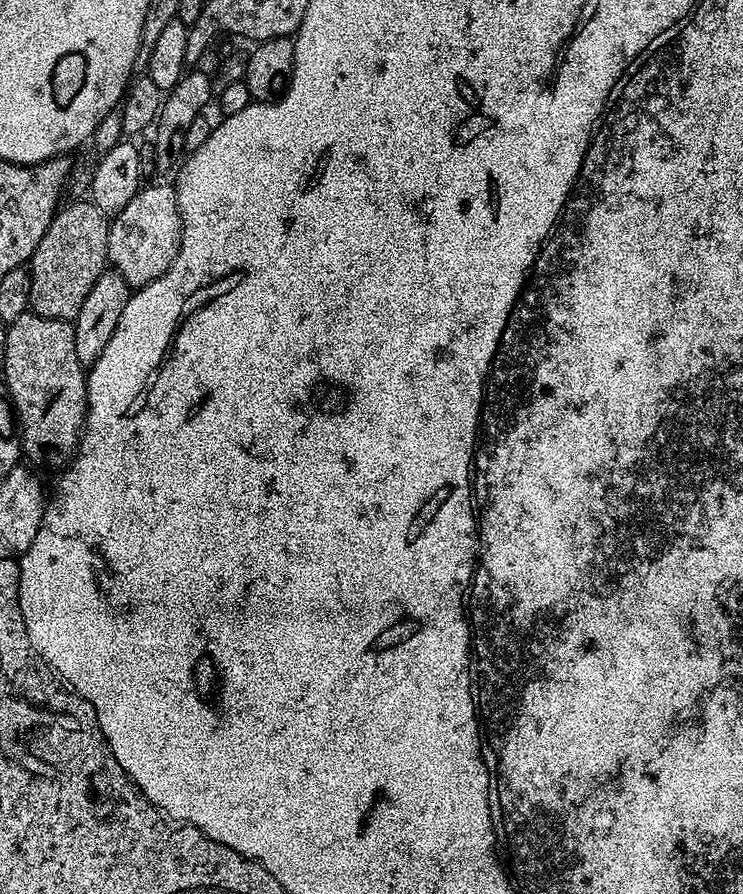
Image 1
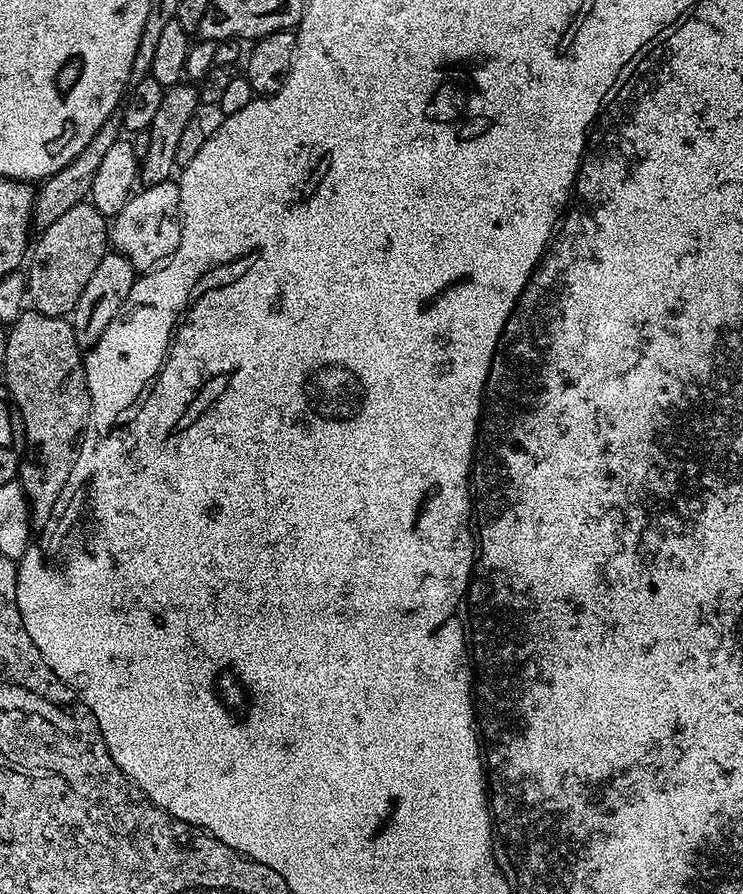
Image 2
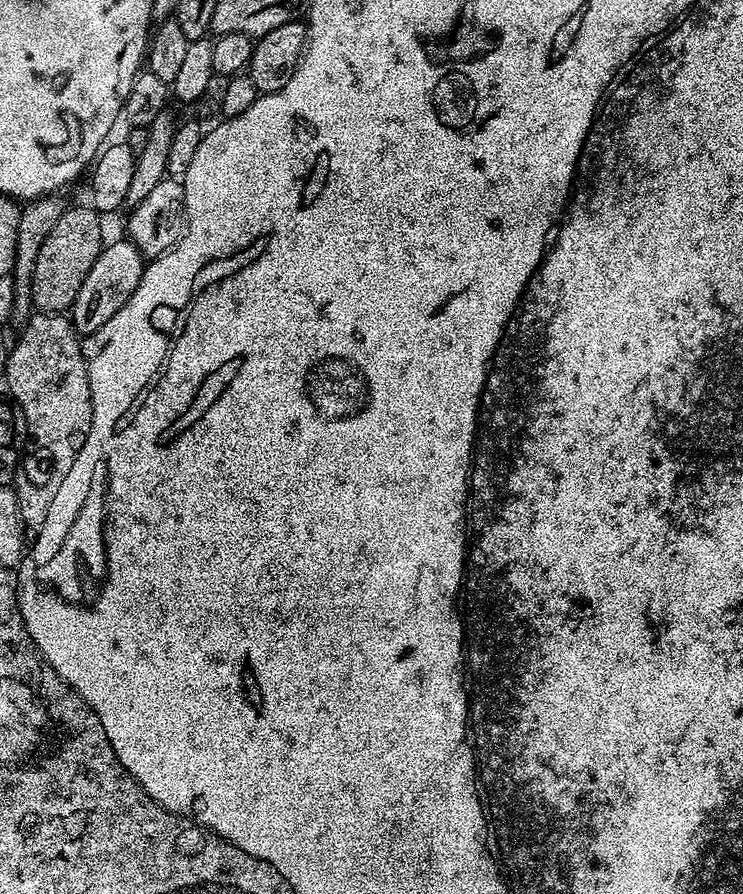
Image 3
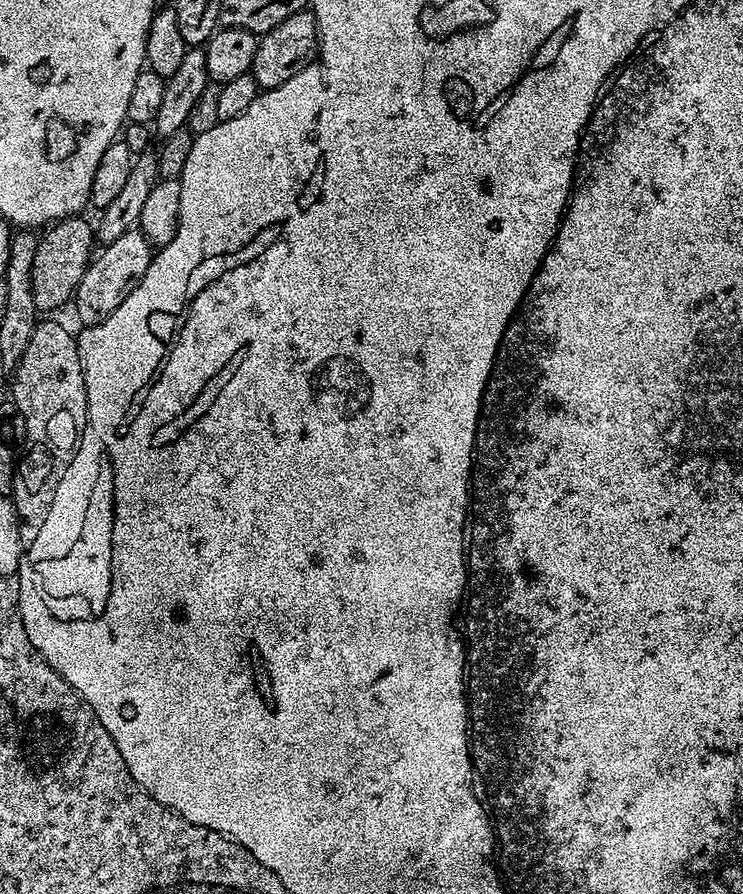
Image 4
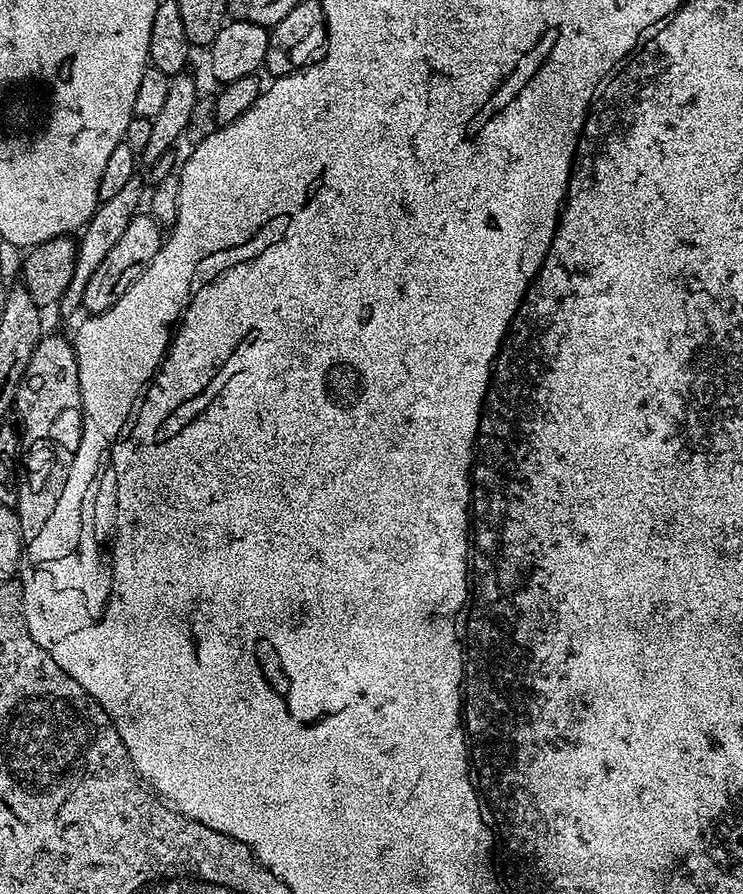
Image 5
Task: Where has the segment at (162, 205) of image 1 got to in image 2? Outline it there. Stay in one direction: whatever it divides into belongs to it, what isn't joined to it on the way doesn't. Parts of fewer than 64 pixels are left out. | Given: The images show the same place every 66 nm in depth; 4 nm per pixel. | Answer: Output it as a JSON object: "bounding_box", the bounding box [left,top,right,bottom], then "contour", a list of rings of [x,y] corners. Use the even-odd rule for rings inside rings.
{"bounding_box":[110,180,180,274],"contour":[[[167,180],[161,184],[150,184],[141,187],[139,191],[128,199],[126,206],[111,221],[110,244],[115,251],[122,253],[130,262],[132,269],[138,274],[152,272],[155,268],[165,264],[178,250],[180,241],[180,185]]]}

